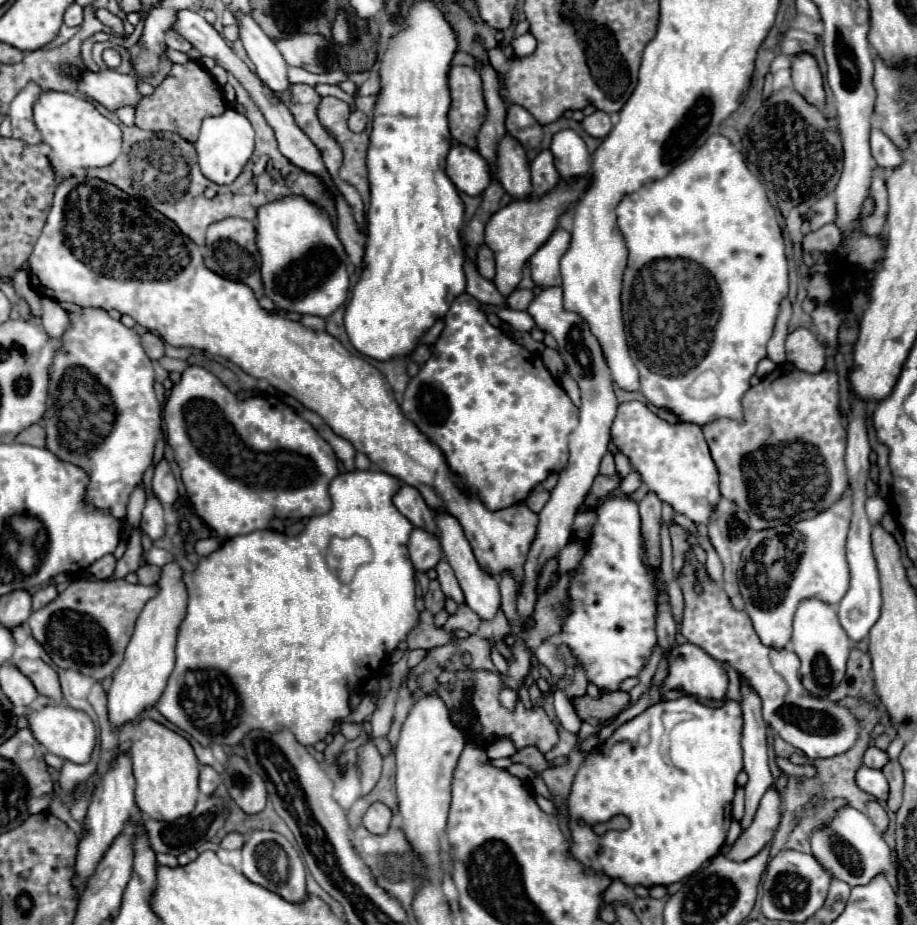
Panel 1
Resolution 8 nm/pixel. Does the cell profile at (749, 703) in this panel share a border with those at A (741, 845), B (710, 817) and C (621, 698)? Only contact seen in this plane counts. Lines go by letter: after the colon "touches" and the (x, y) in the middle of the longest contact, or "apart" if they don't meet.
A: touches (757, 808)
B: touches (741, 736)
C: apart

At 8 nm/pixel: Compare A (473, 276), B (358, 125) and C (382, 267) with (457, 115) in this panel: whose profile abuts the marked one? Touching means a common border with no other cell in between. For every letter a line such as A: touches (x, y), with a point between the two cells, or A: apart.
A: apart
B: apart
C: touches (449, 106)

